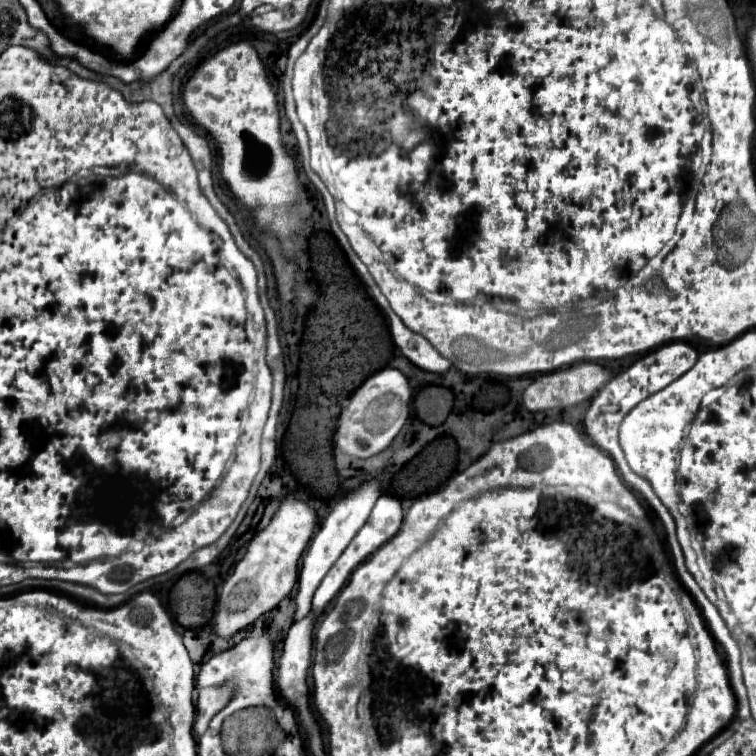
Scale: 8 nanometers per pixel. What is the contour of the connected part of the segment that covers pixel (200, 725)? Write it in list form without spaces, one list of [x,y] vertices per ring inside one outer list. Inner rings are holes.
[[[206,687],[198,689],[198,701],[196,701],[196,719],[194,719],[194,733],[200,737],[206,729],[210,719],[228,705],[232,689],[230,687]]]

